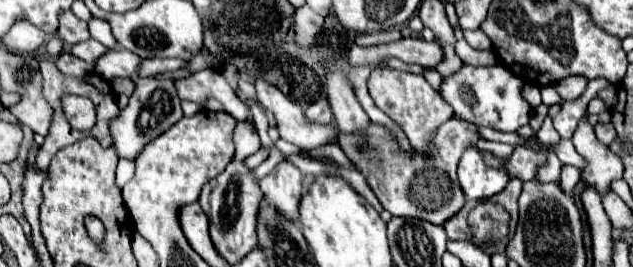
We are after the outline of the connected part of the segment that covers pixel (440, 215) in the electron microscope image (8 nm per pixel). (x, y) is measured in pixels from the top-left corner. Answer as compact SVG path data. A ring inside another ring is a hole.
M453 118L439 126L437 136L433 140L435 156L423 156L419 152L407 154L397 146L397 142L391 134L387 134L387 130L375 124L369 136L379 136L383 140L383 146L377 150L363 152L363 148L357 148L359 136L349 134L339 134L339 146L343 148L347 158L363 172L383 208L389 210L393 216L409 216L431 220L433 224L443 224L465 204L463 192L457 182L457 162L461 154L469 148L469 144L475 144L481 138L475 124L461 118Z

